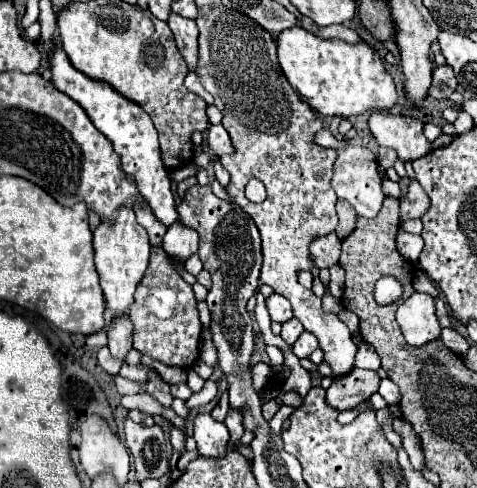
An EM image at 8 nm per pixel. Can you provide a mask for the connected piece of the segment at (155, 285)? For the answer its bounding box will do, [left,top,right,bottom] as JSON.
[129,250,203,368]

